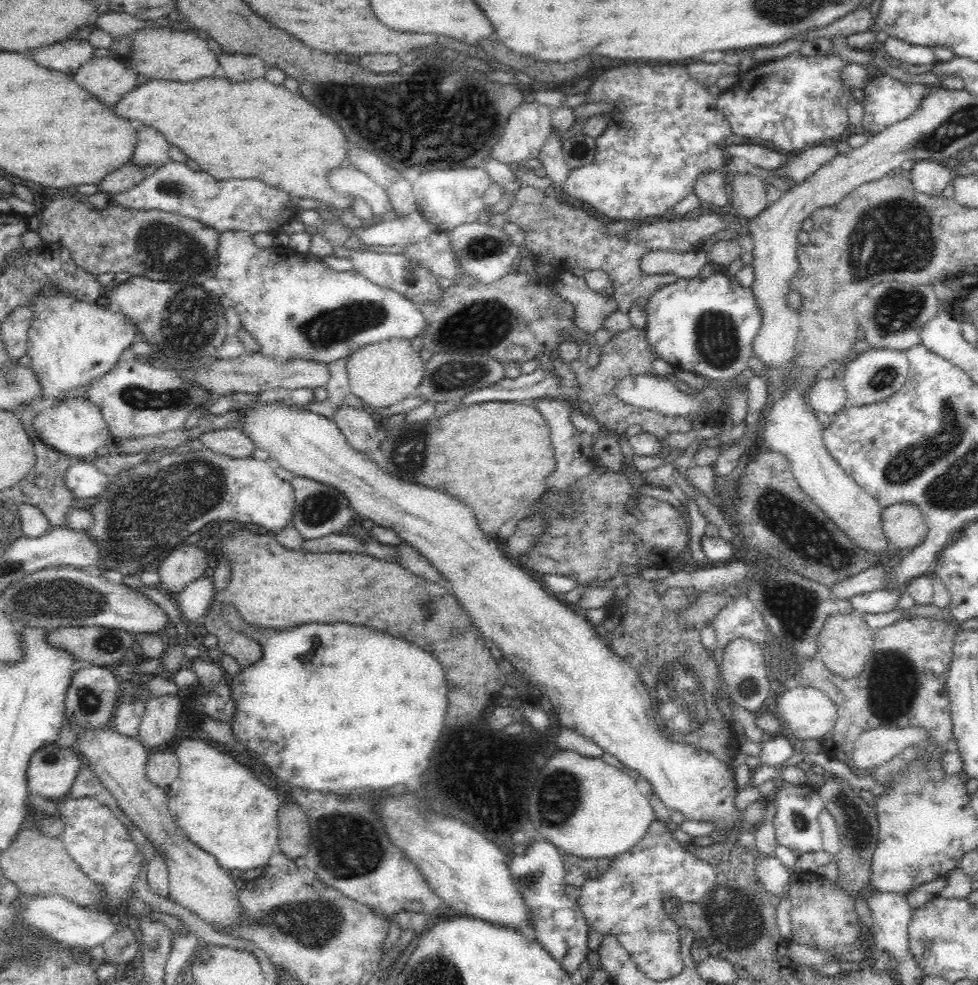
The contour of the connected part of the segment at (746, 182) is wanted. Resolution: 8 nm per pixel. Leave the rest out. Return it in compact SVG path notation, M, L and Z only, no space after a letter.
M734 169L727 175L729 206L727 210L743 221L758 217L770 206L766 199L766 185L758 174L739 173Z

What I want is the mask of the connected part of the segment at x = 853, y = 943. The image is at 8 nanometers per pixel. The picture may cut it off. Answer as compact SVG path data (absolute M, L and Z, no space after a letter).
M804 871L793 877L788 886L787 897L792 903L793 942L805 948L826 951L840 962L861 961L866 958L866 938L860 929L859 920L848 895L837 884L829 882L817 871Z

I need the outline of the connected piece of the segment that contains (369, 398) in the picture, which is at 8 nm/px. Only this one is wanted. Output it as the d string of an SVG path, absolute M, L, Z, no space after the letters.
M391 338L360 347L347 362L350 390L365 406L385 409L414 396L425 373L425 362L409 339Z

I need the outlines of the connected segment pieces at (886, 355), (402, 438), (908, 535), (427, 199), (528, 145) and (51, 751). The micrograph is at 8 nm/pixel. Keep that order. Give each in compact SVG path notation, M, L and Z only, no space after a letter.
M869 348L846 360L843 385L848 394L848 405L865 406L883 402L904 386L909 375L909 360L904 351Z
M484 402L468 406L466 408L456 409L454 412L447 413L436 420L417 421L414 424L399 424L396 428L387 432L384 442L381 442L380 450L388 461L388 468L392 476L396 476L408 483L416 483L438 491L446 492L450 496L456 496L458 500L462 500L464 504L468 504L478 520L478 526L482 529L482 533L488 535L497 534L498 529L504 522L508 522L518 510L526 512L534 506L536 498L544 492L544 482L546 478L557 468L556 458L553 453L553 447L549 438L550 432L544 418L535 406L522 406L520 402Z
M898 502L884 506L880 520L887 540L898 552L912 550L927 538L927 524L922 511L914 504Z
M484 166L473 169L430 171L420 174L418 182L414 184L414 196L417 208L437 230L450 231L455 226L478 221L484 213L483 196L492 180L486 173Z
M523 102L512 110L504 134L490 152L489 158L495 158L504 164L516 168L518 162L537 158L542 148L547 143L546 139L550 136L551 126L551 110L549 106L534 102Z
M57 743L42 745L30 756L26 768L26 784L29 794L37 794L44 798L60 800L67 796L80 770L80 758L71 747L61 747Z

